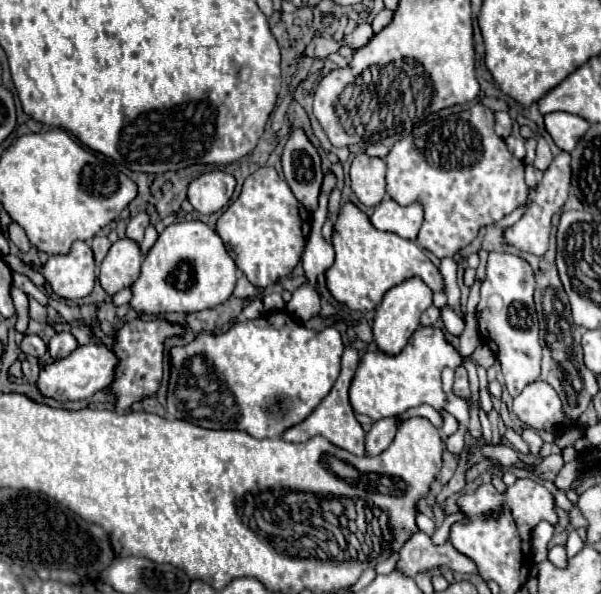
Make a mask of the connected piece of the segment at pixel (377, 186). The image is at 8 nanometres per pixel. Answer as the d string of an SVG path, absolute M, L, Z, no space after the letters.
M360 153L352 159L350 187L358 201L366 207L376 207L386 193L386 163L376 157Z

